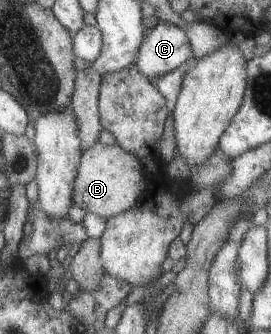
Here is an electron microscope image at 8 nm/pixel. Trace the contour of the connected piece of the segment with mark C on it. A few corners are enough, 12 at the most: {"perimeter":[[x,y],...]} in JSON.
{"perimeter":[[159,20],[135,66],[151,81],[190,56],[188,34]]}

